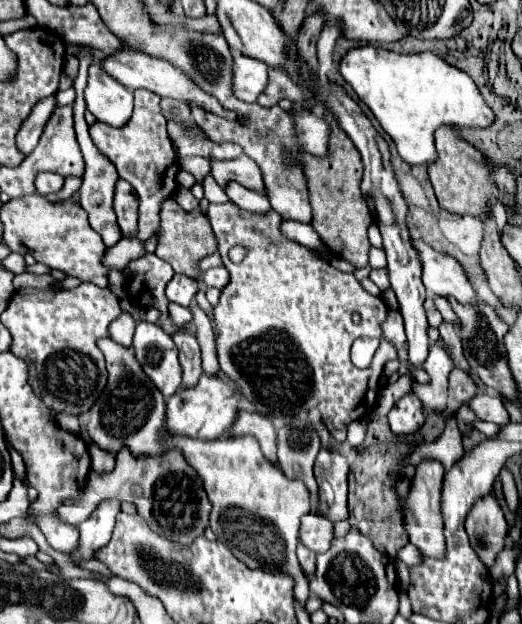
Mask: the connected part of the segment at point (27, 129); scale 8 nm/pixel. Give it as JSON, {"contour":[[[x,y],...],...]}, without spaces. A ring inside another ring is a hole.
{"contour":[[[49,96],[35,104],[31,116],[23,122],[21,130],[17,132],[17,148],[21,148],[21,152],[25,152],[25,154],[33,152],[53,108],[55,108],[55,96]]]}

